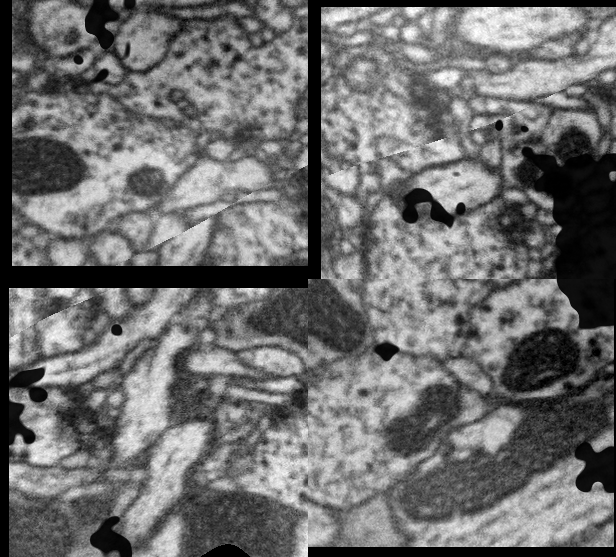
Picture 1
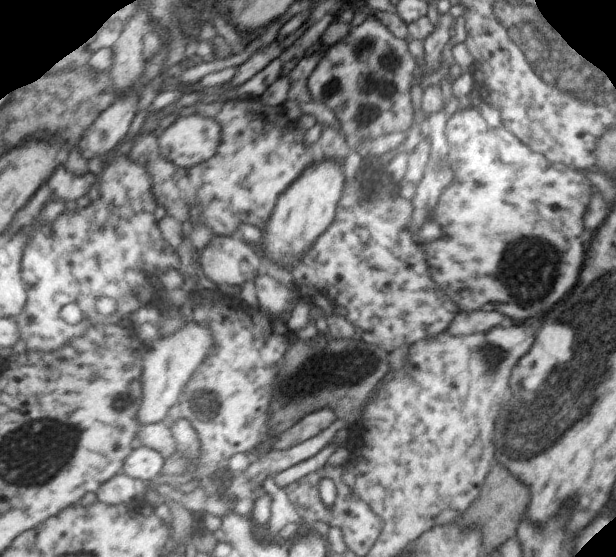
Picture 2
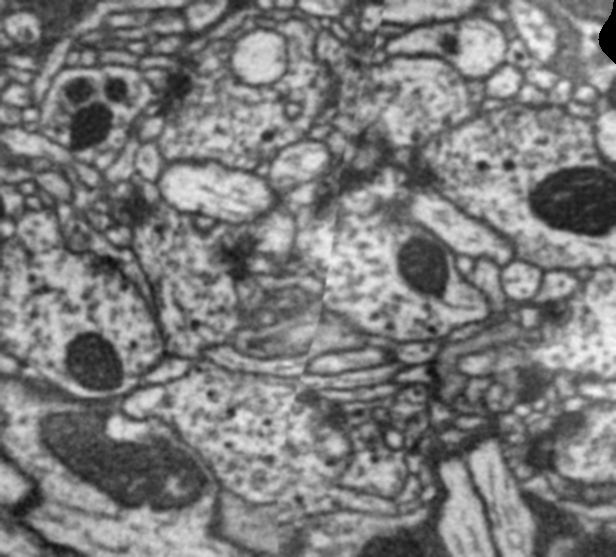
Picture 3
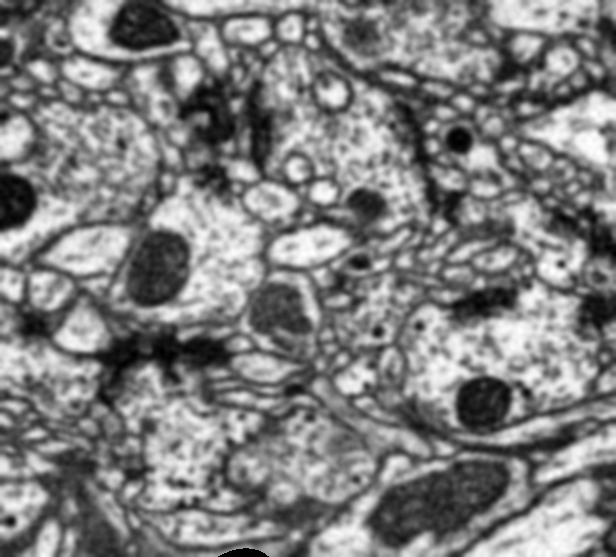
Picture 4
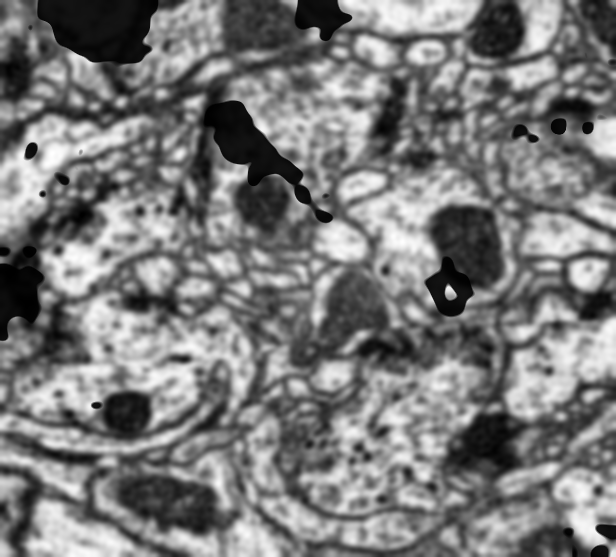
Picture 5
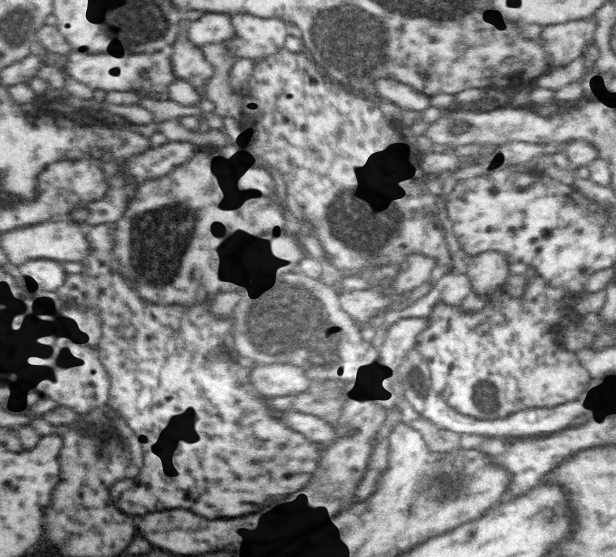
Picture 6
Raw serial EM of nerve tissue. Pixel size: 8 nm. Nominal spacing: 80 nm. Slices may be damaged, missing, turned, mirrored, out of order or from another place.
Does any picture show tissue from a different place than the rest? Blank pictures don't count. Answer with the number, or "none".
none

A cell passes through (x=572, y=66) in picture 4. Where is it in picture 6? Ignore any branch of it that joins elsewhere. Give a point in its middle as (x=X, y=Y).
(x=565, y=43)

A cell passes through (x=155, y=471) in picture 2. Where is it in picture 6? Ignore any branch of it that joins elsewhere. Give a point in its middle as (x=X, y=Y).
(x=44, y=275)

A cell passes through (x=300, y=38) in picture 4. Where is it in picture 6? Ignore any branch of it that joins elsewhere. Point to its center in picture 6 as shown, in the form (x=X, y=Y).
(x=253, y=38)

